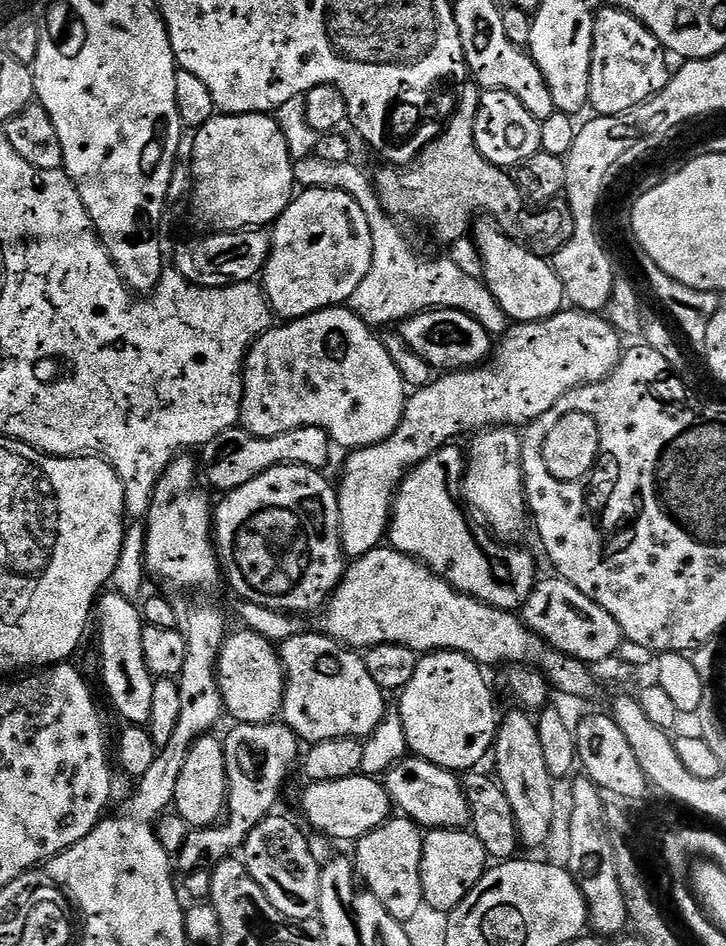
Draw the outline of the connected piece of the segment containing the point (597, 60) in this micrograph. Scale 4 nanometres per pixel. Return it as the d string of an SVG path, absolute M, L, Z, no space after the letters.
M605 6L595 13L595 17L588 102L597 116L622 116L657 96L667 86L669 57L658 38L654 38L648 27L630 13Z

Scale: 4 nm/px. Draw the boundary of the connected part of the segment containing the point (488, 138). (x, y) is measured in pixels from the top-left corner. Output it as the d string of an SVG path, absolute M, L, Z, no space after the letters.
M489 88L481 91L480 105L478 106L477 121L474 124L474 142L483 156L491 164L497 164L498 167L505 170L511 170L517 164L521 164L526 158L530 158L534 153L541 151L544 136L540 133L542 128L541 121L534 118L534 114L530 114L530 110L526 110L526 106L522 106L522 102L518 102L518 98L514 98L514 94L510 94L506 90L494 90Z

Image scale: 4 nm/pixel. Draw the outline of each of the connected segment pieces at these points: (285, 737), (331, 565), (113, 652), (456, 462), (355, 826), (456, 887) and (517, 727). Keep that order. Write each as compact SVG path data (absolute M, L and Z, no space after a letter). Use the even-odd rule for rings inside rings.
M283 722L270 724L236 724L229 736L223 737L224 757L226 758L226 778L228 779L228 807L227 816L223 822L217 822L211 828L198 828L189 831L182 850L178 853L178 868L184 874L189 874L200 869L213 869L233 855L235 850L243 849L250 830L267 816L273 815L276 799L292 772L292 767L297 767L298 757L302 752L302 742Z
M283 464L277 468L266 470L260 476L256 476L246 486L235 488L233 492L227 493L223 497L221 504L217 503L214 508L214 543L216 551L220 553L220 563L222 565L222 576L234 591L241 597L241 601L266 606L270 610L279 612L291 612L293 614L305 614L304 612L319 613L327 604L329 596L340 584L340 579L344 577L346 567L346 557L344 548L340 544L340 498L337 489L330 481L324 477L323 471L315 468L307 468L301 464Z
M108 590L99 597L94 609L94 632L100 635L100 676L108 691L108 700L116 712L129 725L147 725L150 718L150 694L154 679L142 654L142 634L146 625L141 612L133 601L115 590Z
M456 446L441 448L439 452L422 461L417 468L412 469L404 477L400 489L396 491L396 498L392 501L392 519L388 525L387 543L399 552L413 556L435 576L442 577L450 587L465 592L467 596L473 596L475 600L481 600L482 603L495 608L523 609L524 603L528 601L538 583L536 560L530 553L523 552L520 546L501 542L475 515L468 516L469 509L466 507L462 487L465 471L465 453L459 452Z
M357 774L350 778L338 778L334 782L309 783L307 787L304 792L304 816L309 824L307 827L309 829L312 827L314 831L321 832L332 840L349 840L349 842L361 840L366 834L382 827L394 812L392 798L387 788L374 776Z
M434 828L424 837L422 846L422 894L424 903L436 912L451 913L470 894L470 890L483 878L490 867L486 846L472 830L462 828Z
M524 710L520 712L503 713L496 729L496 743L494 757L496 756L495 779L499 781L502 790L509 799L510 807L514 812L519 843L525 849L542 847L550 832L554 811L554 779L546 766L545 752L539 737L537 721L528 716Z

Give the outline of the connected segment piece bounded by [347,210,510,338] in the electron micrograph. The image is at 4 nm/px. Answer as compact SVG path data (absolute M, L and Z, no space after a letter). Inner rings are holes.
M385 211L377 213L374 216L374 232L378 239L372 250L372 265L366 278L362 278L358 290L354 290L348 299L347 307L351 308L352 313L370 326L396 326L411 316L417 316L419 312L428 312L431 308L449 308L462 310L470 314L470 318L482 322L493 338L503 337L507 333L510 327L508 315L502 306L498 306L494 294L490 294L483 280L470 278L470 274L454 266L450 258L423 260L404 237L403 230L399 228L401 225Z

